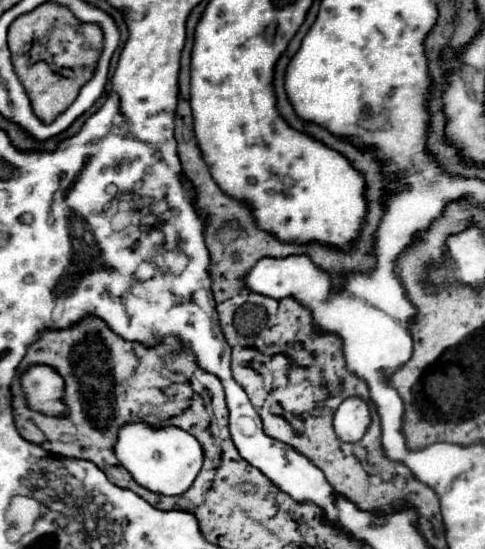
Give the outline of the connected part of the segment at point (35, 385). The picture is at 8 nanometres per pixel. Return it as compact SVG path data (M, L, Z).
M28 368L22 374L20 386L30 408L36 412L48 412L54 416L64 416L64 378L52 368Z

